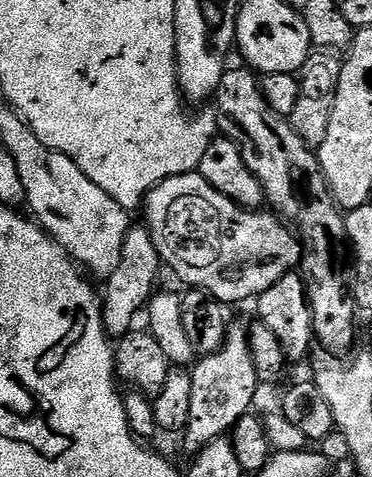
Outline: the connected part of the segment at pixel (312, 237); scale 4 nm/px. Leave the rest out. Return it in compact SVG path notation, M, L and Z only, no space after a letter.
M227 69L222 74L222 80L216 92L218 111L216 110L216 127L225 138L230 139L240 149L240 157L244 157L244 165L252 169L261 194L266 194L269 206L287 224L296 228L300 240L300 271L306 280L306 290L310 300L310 313L314 322L314 338L317 346L334 354L334 357L344 357L354 347L354 311L356 304L348 294L348 271L342 268L342 243L344 239L344 215L337 203L330 196L326 179L322 176L322 167L318 164L318 156L296 133L289 118L278 115L270 108L268 101L262 95L262 84L259 76L253 70Z

